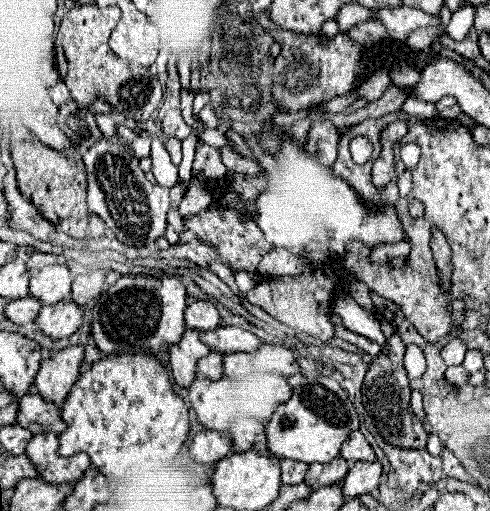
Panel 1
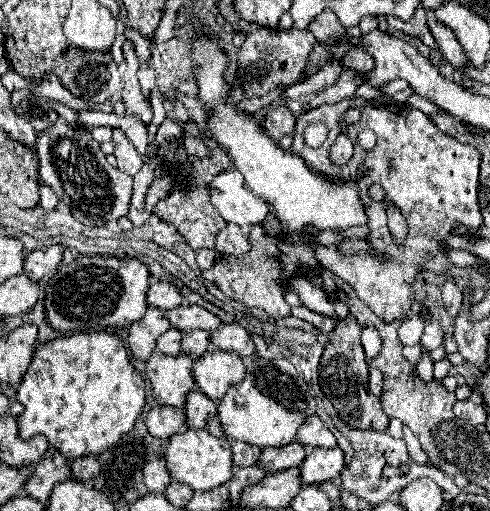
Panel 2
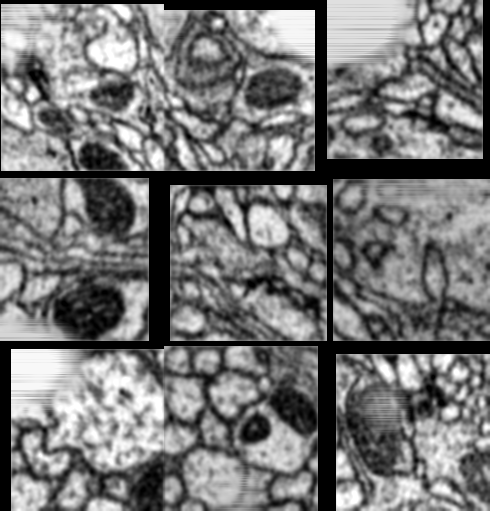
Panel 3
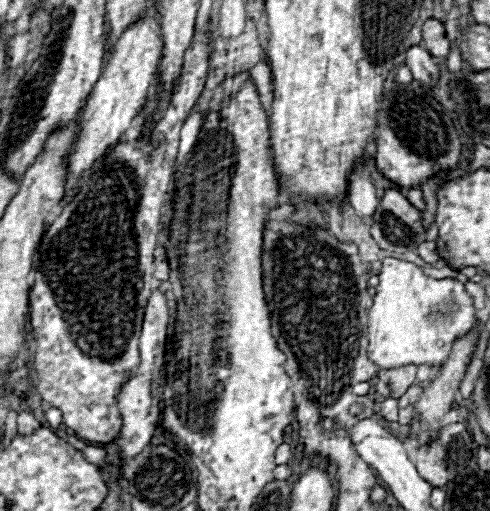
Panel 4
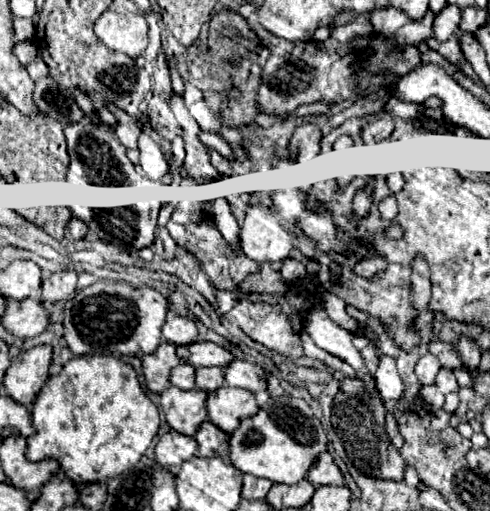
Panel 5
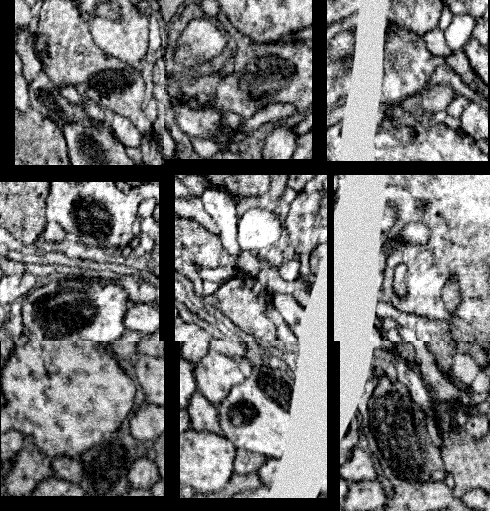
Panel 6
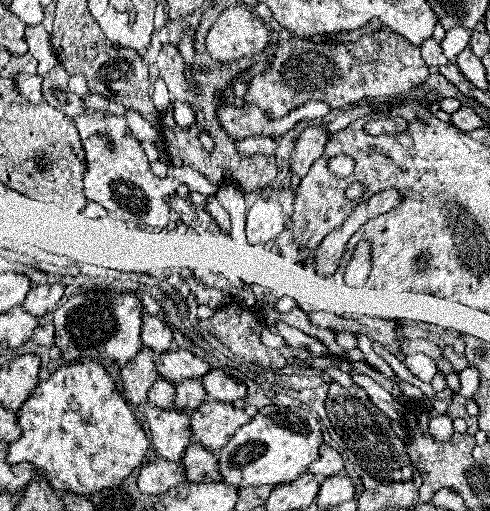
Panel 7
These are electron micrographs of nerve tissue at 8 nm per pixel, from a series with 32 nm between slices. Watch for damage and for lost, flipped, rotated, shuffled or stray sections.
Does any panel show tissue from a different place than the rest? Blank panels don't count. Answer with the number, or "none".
4

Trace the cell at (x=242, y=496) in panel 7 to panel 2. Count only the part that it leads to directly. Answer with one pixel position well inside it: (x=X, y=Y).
(x=245, y=454)

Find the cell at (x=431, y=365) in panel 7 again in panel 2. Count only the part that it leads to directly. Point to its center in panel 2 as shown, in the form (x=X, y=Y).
(x=411, y=331)

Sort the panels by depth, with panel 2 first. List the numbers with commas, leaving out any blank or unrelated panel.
2, 1, 5, 3, 6, 7

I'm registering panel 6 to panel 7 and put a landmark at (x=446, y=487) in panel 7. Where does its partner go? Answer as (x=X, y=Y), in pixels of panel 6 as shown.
(x=479, y=490)

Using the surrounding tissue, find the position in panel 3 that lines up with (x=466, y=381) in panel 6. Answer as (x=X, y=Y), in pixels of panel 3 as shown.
(x=443, y=372)

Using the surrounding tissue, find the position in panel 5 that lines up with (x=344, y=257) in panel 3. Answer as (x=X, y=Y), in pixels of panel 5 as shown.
(x=338, y=276)

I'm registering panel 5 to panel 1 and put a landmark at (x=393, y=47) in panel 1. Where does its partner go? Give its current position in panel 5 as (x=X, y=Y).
(x=378, y=47)

